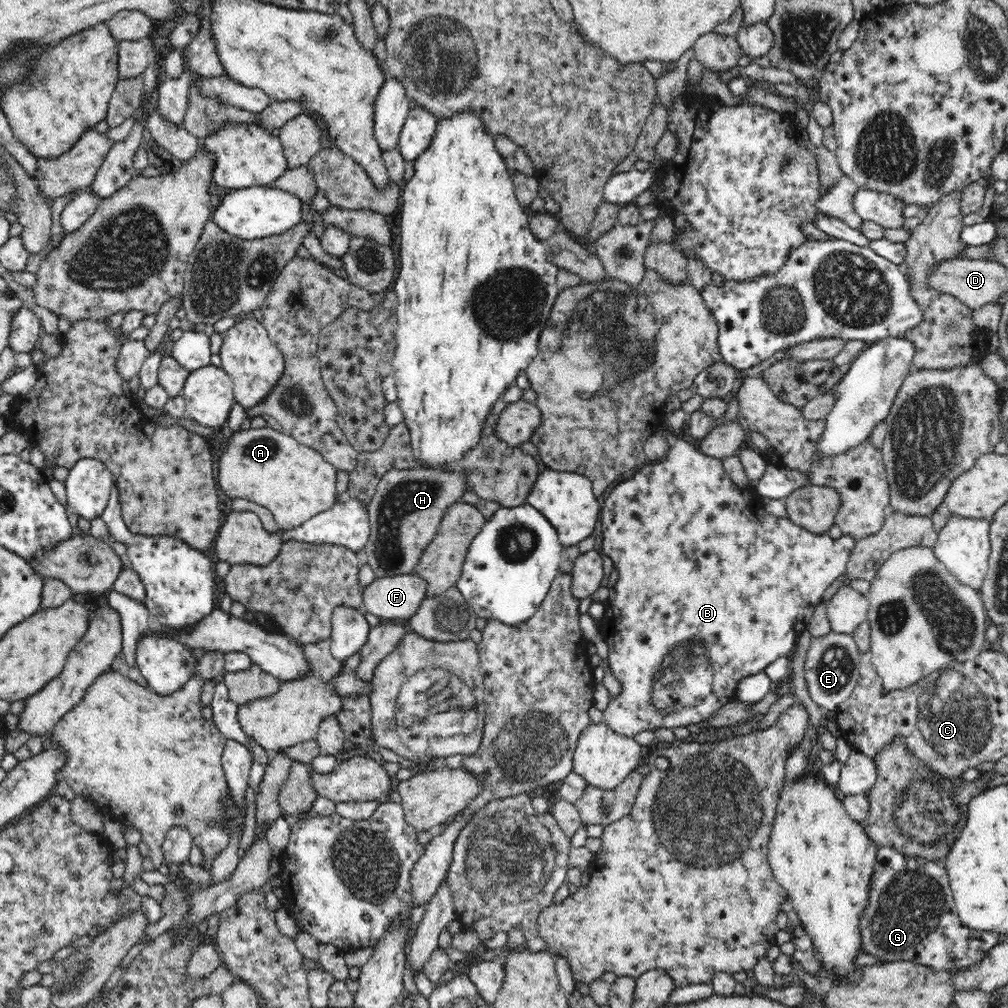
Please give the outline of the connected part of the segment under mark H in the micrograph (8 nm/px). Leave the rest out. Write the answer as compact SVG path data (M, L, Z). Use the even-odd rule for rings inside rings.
M440 469L390 470L382 476L368 505L371 532L365 546L367 563L378 578L412 573L420 552L438 533L446 510L465 494L465 485L465 476Z

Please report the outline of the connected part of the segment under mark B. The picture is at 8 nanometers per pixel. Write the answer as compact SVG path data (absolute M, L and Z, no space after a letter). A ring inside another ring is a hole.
M664 430L665 435L667 436L668 444L670 445L670 450L667 453L666 460L664 462L652 463L649 466L644 466L638 474L632 476L630 480L622 482L622 484L616 485L616 488L610 492L610 496L604 500L604 506L601 508L600 522L602 523L603 529L603 540L602 540L602 554L609 556L612 560L613 568L618 571L618 579L614 588L610 591L610 596L608 600L604 603L605 613L601 619L601 636L603 640L608 644L608 660L609 667L612 671L612 674L619 678L619 681L622 683L622 692L617 697L611 697L611 702L603 712L603 721L608 724L610 729L614 730L617 734L627 737L633 737L641 731L655 731L658 728L672 729L673 727L680 727L688 724L698 725L702 720L710 718L716 714L716 710L722 708L724 704L734 701L736 698L736 684L740 678L746 678L746 676L752 676L752 674L758 674L766 668L767 664L774 662L780 656L787 656L790 653L790 650L794 647L796 639L807 630L807 625L811 622L813 618L813 612L815 611L816 606L821 602L823 595L827 588L840 576L844 574L847 569L847 562L849 561L850 555L854 550L855 544L858 542L851 534L843 534L838 539L832 539L828 537L823 537L821 535L814 534L793 524L787 518L777 518L772 514L768 514L764 510L762 498L758 498L758 495L749 488L738 487L728 476L726 470L724 469L723 463L720 460L711 458L710 456L705 456L704 453L699 452L695 444L685 442L682 439L678 439L676 435L672 435L672 431Z

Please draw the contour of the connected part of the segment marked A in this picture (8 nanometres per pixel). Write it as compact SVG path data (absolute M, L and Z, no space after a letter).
M272 427L240 429L233 431L226 442L220 442L219 448L214 449L218 463L217 486L228 499L248 500L268 509L274 515L277 526L286 532L302 526L304 522L330 510L337 498L336 473L337 469L324 461L316 450L300 444L293 436L278 432Z

